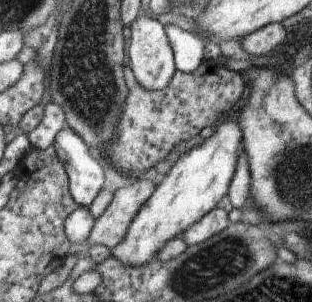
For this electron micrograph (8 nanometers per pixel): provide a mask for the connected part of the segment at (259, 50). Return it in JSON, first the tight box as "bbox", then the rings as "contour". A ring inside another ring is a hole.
{"bbox":[242,23,285,56],"contour":[[[280,23],[265,25],[242,39],[242,48],[253,56],[269,54],[285,42],[285,28]]]}

